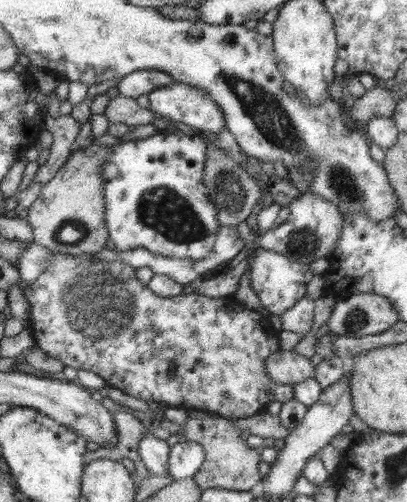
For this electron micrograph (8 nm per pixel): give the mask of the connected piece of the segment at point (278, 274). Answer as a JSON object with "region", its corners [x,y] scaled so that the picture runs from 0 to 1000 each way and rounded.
{"region":[[[629,496],[617,522],[609,526],[609,566],[624,580],[627,592],[649,616],[671,627],[693,625],[708,618],[740,590],[749,586],[749,572],[769,544],[757,526],[735,524],[727,516],[710,516],[676,500]]]}

